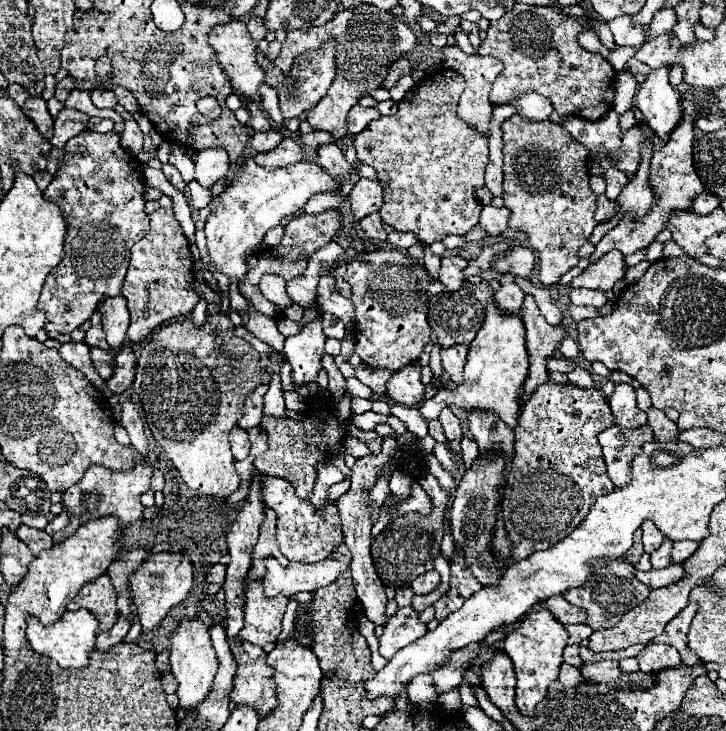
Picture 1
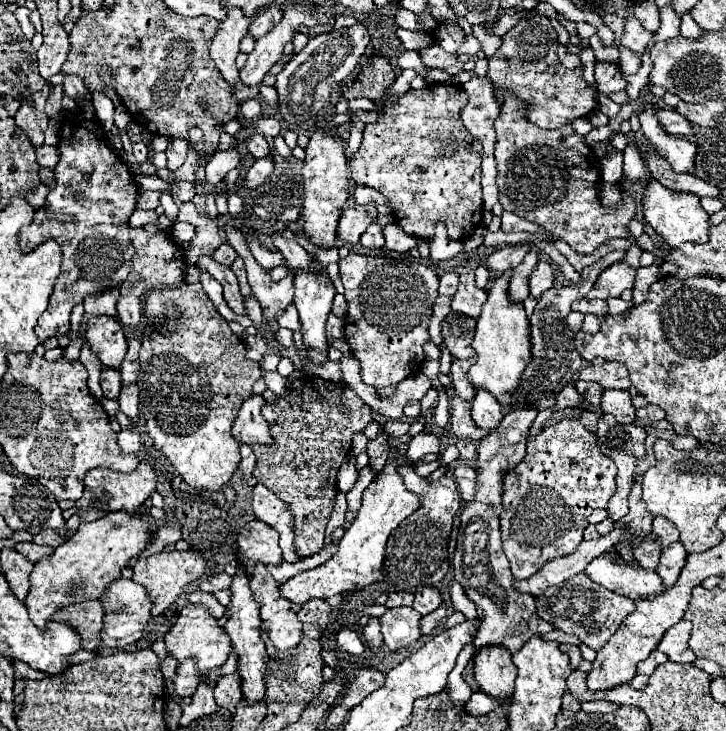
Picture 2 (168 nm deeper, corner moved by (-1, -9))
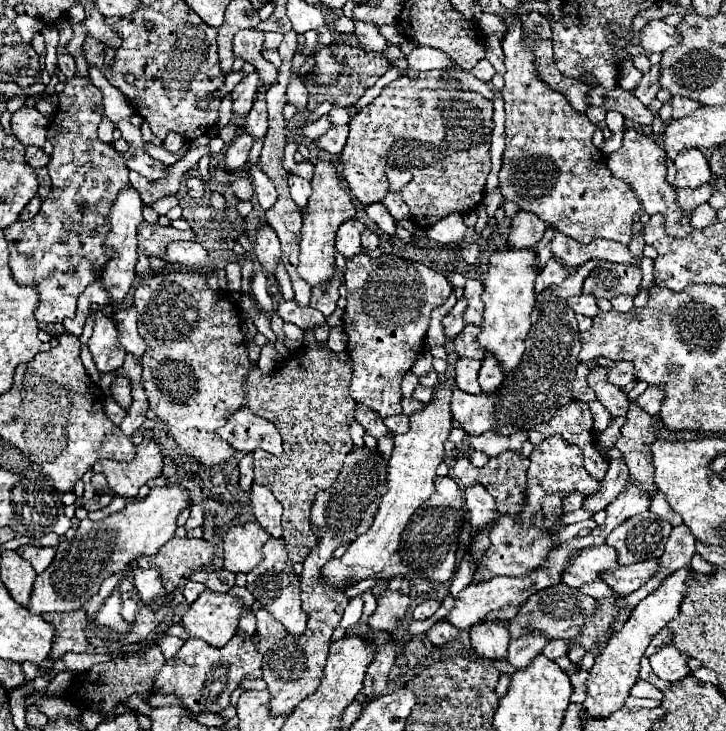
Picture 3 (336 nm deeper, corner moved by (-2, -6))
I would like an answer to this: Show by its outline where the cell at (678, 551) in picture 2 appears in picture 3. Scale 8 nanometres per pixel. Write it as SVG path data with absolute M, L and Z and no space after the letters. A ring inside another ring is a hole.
M646 560L638 564L628 564L628 566L618 566L606 574L602 574L602 580L618 594L618 596L628 596L640 586L644 586L658 570L658 560Z

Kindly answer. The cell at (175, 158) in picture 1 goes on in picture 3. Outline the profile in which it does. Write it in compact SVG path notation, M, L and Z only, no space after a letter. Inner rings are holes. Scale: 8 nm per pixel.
M170 132L166 136L166 140L164 140L164 148L168 152L178 152L182 148L182 144L184 144L184 138L180 134L176 134L176 132Z

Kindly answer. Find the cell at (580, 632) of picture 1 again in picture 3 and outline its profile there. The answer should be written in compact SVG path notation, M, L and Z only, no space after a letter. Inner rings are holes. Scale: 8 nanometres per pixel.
M530 634L530 638L518 638L518 640L510 640L508 644L508 654L506 654L506 662L510 662L516 670L524 668L532 662L532 658L536 658L536 654L540 654L540 648L548 642L548 638L538 638L538 634Z

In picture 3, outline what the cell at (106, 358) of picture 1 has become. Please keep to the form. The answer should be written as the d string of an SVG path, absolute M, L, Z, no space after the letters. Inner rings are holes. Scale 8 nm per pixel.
M118 376L118 378L112 382L112 396L114 396L114 400L116 400L122 408L128 408L128 406L132 404L132 386L130 386L128 378Z

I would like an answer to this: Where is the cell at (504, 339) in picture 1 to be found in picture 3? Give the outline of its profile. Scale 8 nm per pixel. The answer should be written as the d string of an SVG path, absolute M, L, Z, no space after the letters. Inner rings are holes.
M502 246L496 254L490 256L488 274L484 280L484 324L480 342L486 350L494 352L504 372L518 366L524 354L524 340L530 330L530 312L534 308L534 280L538 276L536 248L510 248Z

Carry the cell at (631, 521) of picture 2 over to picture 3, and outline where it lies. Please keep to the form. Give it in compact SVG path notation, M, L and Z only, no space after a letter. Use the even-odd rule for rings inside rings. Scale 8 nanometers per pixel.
M630 402L628 414L626 414L626 424L622 426L622 436L616 442L616 448L622 452L630 474L638 480L640 486L646 486L646 490L654 490L654 480L652 480L652 454L650 454L650 444L658 438L652 432L654 418L642 410L636 402Z

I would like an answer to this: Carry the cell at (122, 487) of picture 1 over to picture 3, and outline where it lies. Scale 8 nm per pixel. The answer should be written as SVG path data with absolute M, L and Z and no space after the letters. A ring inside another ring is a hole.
M144 438L138 446L136 458L132 462L100 460L94 466L94 472L102 472L108 480L108 486L116 496L134 498L148 480L162 474L162 454L154 440Z

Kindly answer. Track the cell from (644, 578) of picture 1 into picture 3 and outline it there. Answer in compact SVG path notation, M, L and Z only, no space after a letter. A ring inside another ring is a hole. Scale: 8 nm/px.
M608 544L582 548L570 554L570 562L560 576L560 582L578 588L586 582L600 580L598 574L604 574L606 570L614 570L614 566L618 566L616 554L614 548L610 548Z

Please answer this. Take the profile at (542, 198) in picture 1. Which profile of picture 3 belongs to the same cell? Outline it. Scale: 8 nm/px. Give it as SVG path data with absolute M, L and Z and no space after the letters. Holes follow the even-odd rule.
M516 18L508 26L508 32L502 38L502 48L506 56L506 84L502 88L502 98L506 102L506 150L502 156L498 178L504 200L516 202L522 210L532 210L546 224L582 244L590 244L596 238L608 238L628 244L632 236L632 218L640 210L640 200L626 182L610 174L606 166L606 154L596 150L596 146L592 144L596 126L588 120L586 112L574 110L560 92L552 90L538 78L538 72L534 68L534 54L530 54L522 46L520 18Z

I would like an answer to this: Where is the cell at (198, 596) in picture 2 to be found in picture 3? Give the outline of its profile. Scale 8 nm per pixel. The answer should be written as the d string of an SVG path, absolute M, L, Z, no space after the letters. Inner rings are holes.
M188 580L186 582L186 586L184 586L184 598L186 598L186 602L188 604L192 604L202 592L204 592L206 588L202 586L202 584L196 584L196 582L192 582L192 580Z

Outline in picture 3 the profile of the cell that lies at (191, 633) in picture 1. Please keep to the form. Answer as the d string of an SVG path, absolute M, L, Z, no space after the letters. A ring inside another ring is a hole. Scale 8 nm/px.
M204 590L184 614L182 626L192 638L224 646L236 634L242 610L244 604L238 596Z

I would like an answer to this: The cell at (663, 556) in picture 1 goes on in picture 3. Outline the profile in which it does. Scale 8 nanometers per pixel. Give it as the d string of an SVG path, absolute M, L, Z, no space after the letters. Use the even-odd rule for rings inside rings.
M646 510L642 514L630 516L620 526L616 526L606 538L606 544L616 550L618 562L622 566L636 564L660 558L664 554L664 544L670 536L670 530L670 522Z

